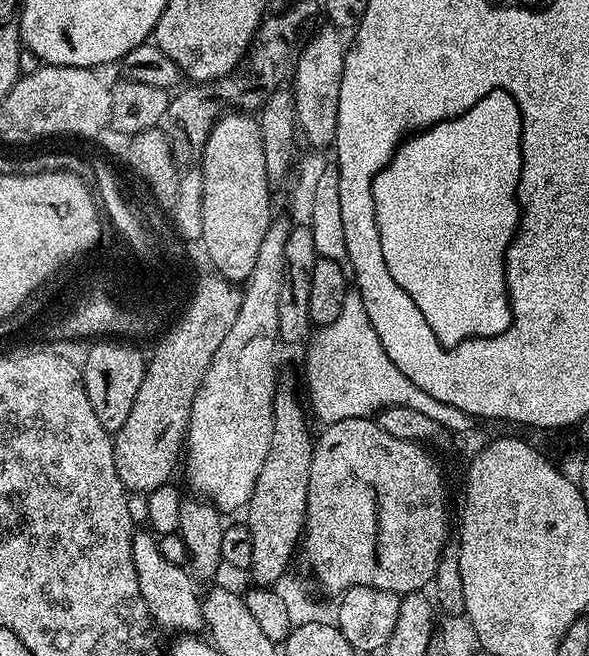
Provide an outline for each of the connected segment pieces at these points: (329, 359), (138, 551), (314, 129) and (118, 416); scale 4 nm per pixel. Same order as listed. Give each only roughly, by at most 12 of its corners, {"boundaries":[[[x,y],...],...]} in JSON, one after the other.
{"boundaries":[[[359,292],[307,341],[321,425],[407,406],[440,421],[390,362]],[[133,531],[138,590],[153,625],[204,628],[187,567],[166,562],[151,531]],[[317,27],[292,79],[297,127],[336,141],[345,69],[339,29]],[[108,338],[82,360],[84,389],[109,434],[146,371],[135,343]]]}

